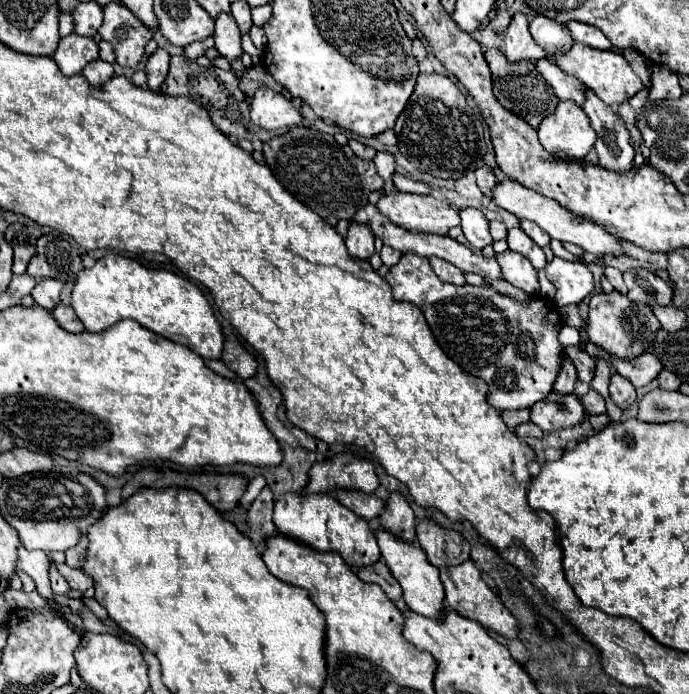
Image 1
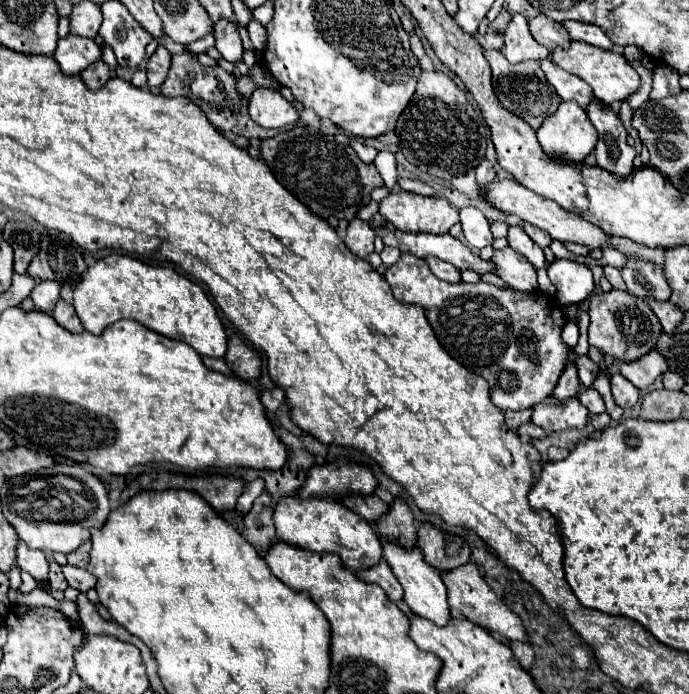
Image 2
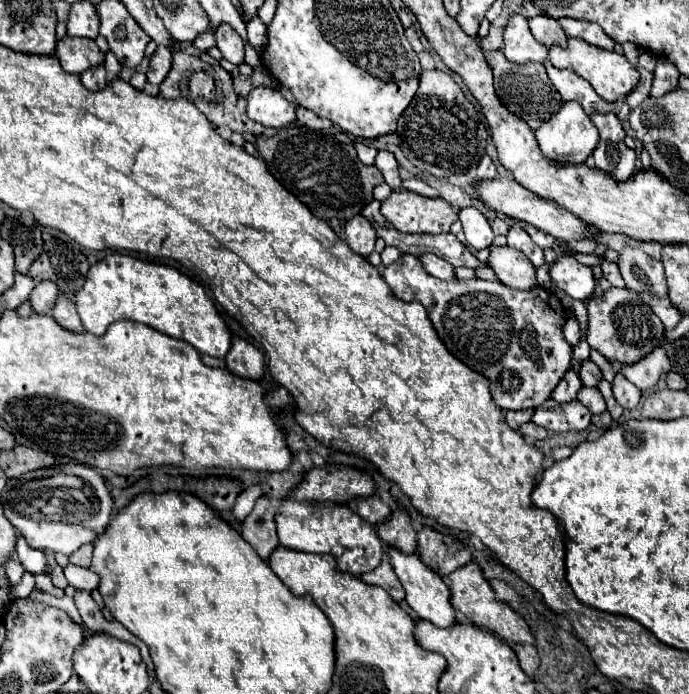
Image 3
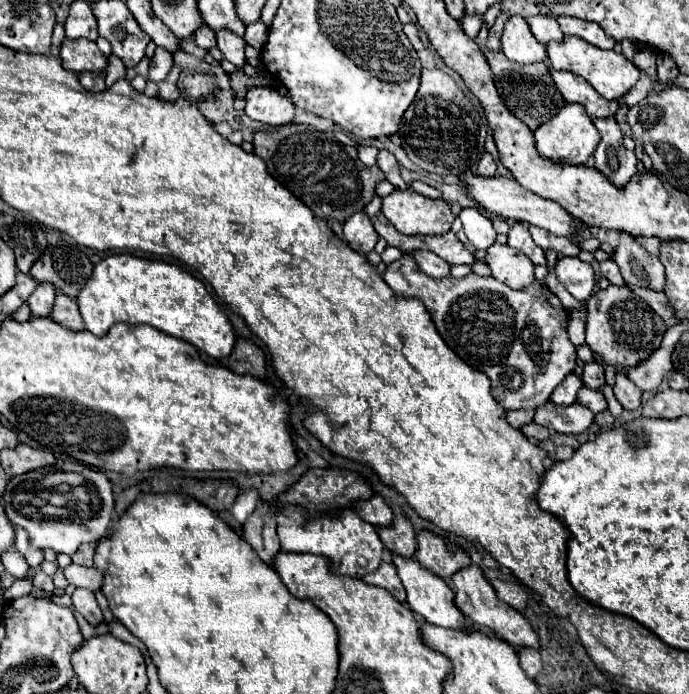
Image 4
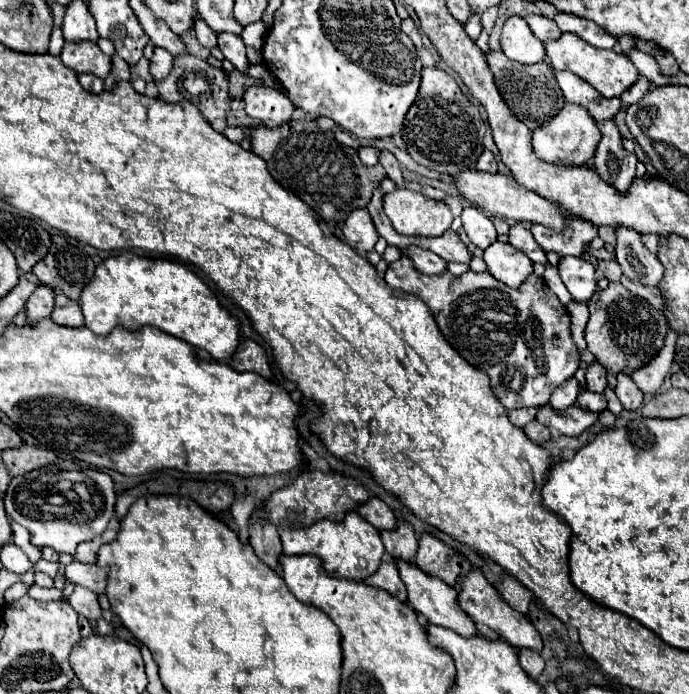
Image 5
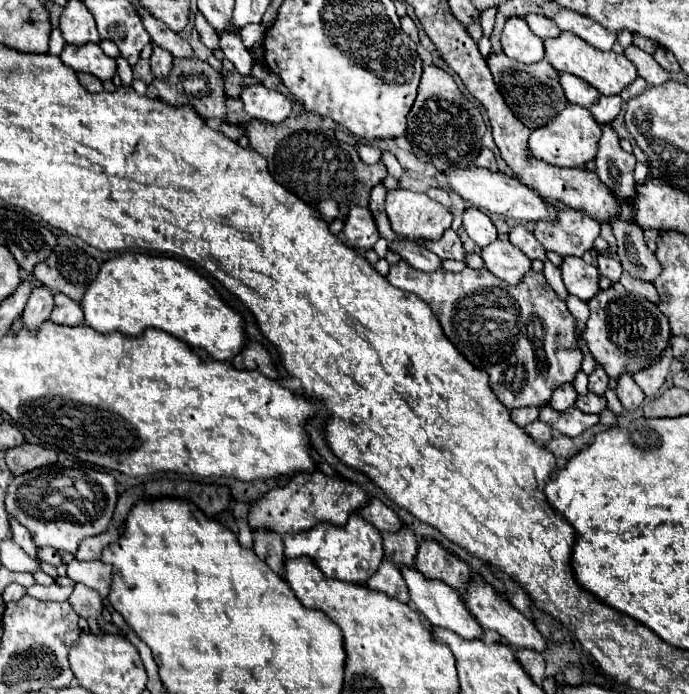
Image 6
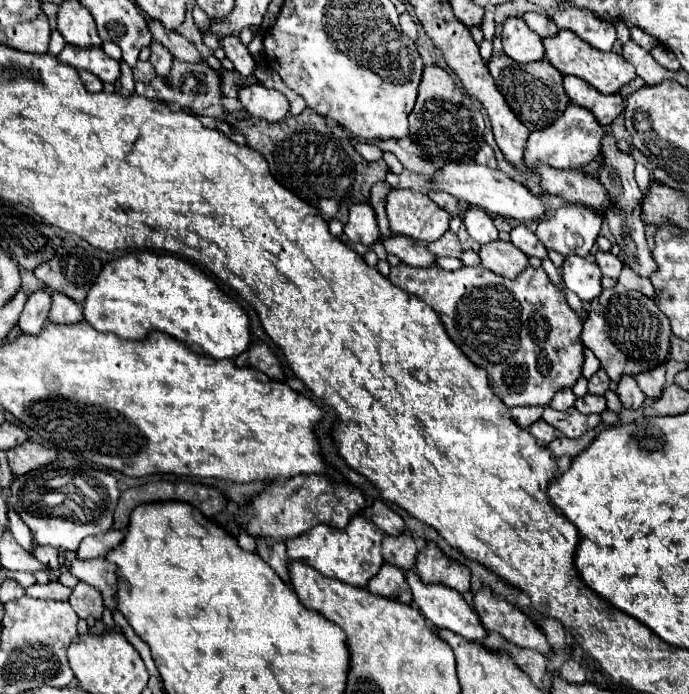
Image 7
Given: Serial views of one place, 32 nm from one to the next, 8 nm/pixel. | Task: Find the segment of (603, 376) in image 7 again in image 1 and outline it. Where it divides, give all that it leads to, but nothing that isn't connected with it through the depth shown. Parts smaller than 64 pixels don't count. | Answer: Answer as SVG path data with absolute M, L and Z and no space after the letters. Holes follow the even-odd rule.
M568 346L566 354L568 354L568 358L574 362L574 366L578 370L578 380L590 384L590 380L594 378L596 362L586 352L582 352L578 346Z

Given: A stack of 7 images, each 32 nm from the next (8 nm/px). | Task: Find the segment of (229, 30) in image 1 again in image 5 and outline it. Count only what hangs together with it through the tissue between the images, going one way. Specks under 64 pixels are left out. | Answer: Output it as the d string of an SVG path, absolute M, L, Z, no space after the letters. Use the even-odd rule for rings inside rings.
M230 32L218 34L218 48L222 50L224 58L230 60L236 66L236 70L240 70L242 74L248 74L250 62L248 62L248 56L246 56L246 46L244 46L240 36L230 34Z

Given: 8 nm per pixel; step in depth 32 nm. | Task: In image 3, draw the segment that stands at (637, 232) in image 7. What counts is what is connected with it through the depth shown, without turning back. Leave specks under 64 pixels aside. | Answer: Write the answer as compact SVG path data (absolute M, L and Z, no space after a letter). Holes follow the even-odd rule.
M592 114L594 126L600 132L600 142L594 150L596 168L612 176L616 182L626 182L636 174L636 154L624 144L624 130L616 114ZM624 246L618 252L618 268L632 292L652 292L656 296L668 296L664 278L664 266L660 260L650 258L636 246Z

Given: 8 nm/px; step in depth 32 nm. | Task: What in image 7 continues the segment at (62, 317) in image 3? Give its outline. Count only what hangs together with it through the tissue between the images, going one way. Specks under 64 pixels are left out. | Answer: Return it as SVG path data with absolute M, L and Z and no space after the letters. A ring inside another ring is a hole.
M54 292L52 310L48 314L48 320L56 322L56 324L76 324L76 322L84 320L84 316L82 316L82 308L74 300L70 300L68 296L64 296L60 292Z

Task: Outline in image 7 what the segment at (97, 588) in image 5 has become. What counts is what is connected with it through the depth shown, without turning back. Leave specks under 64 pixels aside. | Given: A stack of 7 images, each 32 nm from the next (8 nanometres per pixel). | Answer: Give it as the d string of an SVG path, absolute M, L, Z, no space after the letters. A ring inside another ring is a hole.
M92 558L92 560L74 560L72 574L82 582L100 590L106 608L112 612L116 610L116 564L108 562L106 558Z

